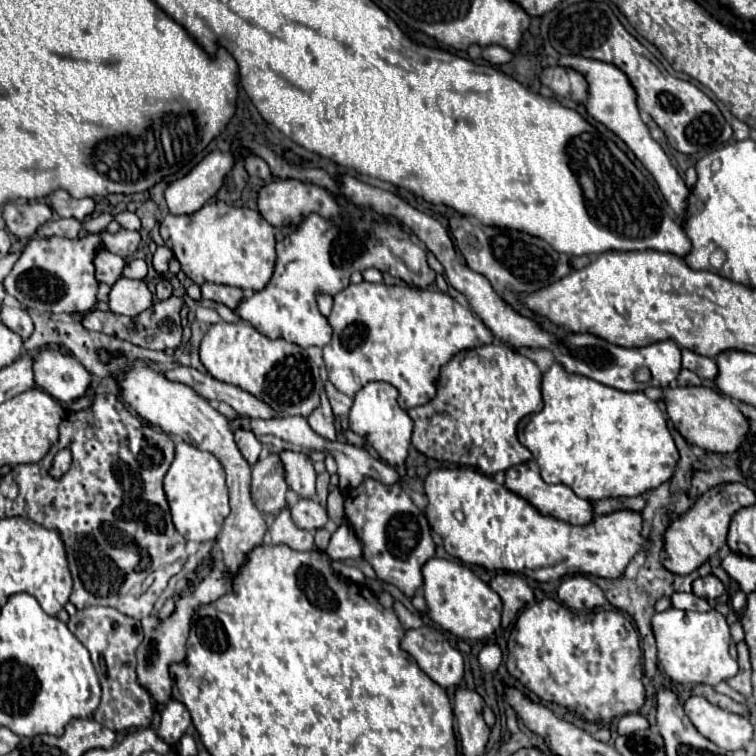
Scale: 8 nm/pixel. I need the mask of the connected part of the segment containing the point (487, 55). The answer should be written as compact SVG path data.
M484 46L482 58L488 60L490 64L506 64L506 62L510 62L512 54L508 50L504 50L502 46Z

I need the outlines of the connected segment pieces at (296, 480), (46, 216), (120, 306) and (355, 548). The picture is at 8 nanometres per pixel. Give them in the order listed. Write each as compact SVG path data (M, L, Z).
M282 450L278 452L280 462L284 466L284 480L300 498L316 496L316 472L308 454Z
M34 202L34 204L26 204L26 206L18 206L18 204L6 204L2 210L4 222L8 226L8 230L16 236L16 238L32 238L32 234L52 218L52 210L46 204Z
M118 278L108 294L108 308L114 314L136 316L152 306L152 294L144 280Z
M346 522L340 524L338 530L332 534L326 554L332 556L334 560L346 560L346 558L356 560L362 556L362 544Z

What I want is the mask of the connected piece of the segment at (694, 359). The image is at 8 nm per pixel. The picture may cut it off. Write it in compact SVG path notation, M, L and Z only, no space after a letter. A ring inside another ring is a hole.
M682 350L682 368L696 372L702 380L714 380L714 376L718 374L716 362L712 358L700 356L692 350Z

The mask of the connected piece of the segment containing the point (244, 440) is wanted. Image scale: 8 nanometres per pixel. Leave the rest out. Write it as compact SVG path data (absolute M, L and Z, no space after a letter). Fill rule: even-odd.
M234 430L234 438L236 438L236 444L242 452L242 456L246 458L246 462L252 466L256 464L258 456L260 456L260 450L262 450L262 444L256 440L256 436L248 430Z

